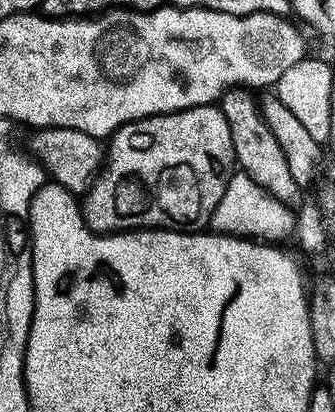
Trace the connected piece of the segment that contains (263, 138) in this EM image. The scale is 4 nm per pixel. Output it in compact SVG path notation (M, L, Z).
M233 88L220 97L218 108L226 116L226 124L230 128L230 140L236 153L236 166L250 180L254 180L267 194L285 204L296 204L302 194L302 188L290 176L290 168L286 164L286 155L278 140L274 140L274 132L260 115L260 107L244 88Z

